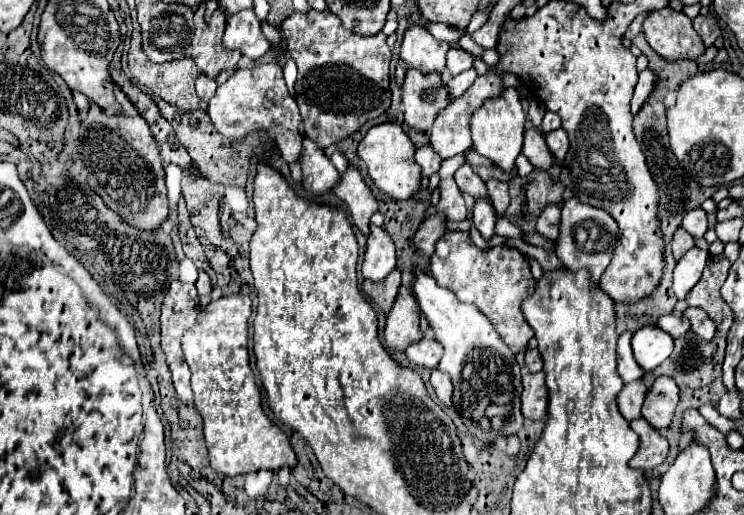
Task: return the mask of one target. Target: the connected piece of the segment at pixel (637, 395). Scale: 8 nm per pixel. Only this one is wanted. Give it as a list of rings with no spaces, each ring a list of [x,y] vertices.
[[[641,381],[629,383],[623,387],[623,391],[617,395],[617,403],[619,403],[619,411],[627,421],[633,421],[637,417],[641,417],[641,407],[645,401],[645,393],[647,387]]]

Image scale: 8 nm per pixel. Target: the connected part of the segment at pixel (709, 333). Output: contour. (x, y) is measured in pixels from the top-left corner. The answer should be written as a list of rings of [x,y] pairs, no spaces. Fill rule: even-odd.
[[[687,307],[683,311],[683,315],[691,321],[691,331],[693,333],[697,333],[705,341],[711,341],[713,339],[713,335],[715,335],[715,323],[707,317],[707,313],[703,309]]]

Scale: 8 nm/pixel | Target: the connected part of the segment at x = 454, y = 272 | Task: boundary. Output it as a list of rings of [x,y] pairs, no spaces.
[[[447,231],[435,245],[429,275],[435,277],[437,285],[451,289],[459,301],[477,305],[477,309],[481,309],[481,313],[485,313],[485,317],[491,321],[491,325],[497,327],[497,333],[513,353],[527,349],[527,343],[533,337],[533,329],[523,319],[519,307],[521,301],[533,293],[535,279],[521,251],[511,247],[479,249],[473,245],[469,233]]]

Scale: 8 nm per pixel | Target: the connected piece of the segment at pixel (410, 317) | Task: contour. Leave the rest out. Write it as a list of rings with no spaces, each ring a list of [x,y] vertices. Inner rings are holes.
[[[401,287],[393,309],[387,315],[385,325],[385,345],[393,353],[403,353],[413,341],[423,337],[419,329],[419,311],[415,307],[415,297],[409,289]]]

